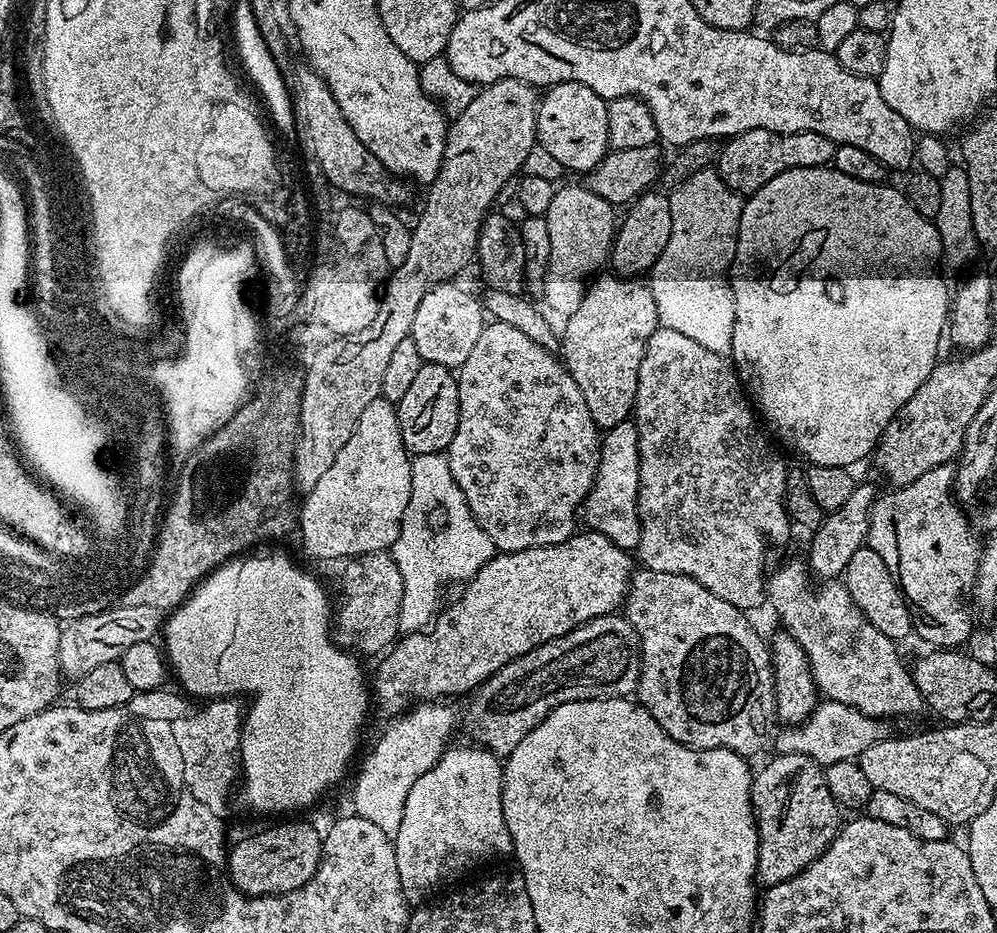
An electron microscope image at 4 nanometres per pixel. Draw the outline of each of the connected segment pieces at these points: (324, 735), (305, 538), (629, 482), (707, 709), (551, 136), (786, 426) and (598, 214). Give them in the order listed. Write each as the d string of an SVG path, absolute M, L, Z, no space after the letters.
M264 552L261 556L252 556L253 554L241 554L233 559L227 560L225 564L221 564L219 568L214 569L208 576L204 577L199 584L196 585L191 596L180 605L179 608L175 609L167 617L166 623L162 628L162 637L164 636L164 644L162 643L163 651L166 653L167 663L176 671L176 676L180 679L179 687L183 689L189 697L192 698L236 698L241 694L239 692L256 692L252 696L252 705L247 705L246 711L244 712L244 727L240 729L240 758L238 761L238 772L242 777L242 783L239 785L238 792L244 795L244 804L252 812L288 812L284 814L296 814L299 808L308 808L320 795L323 794L327 788L332 788L340 779L344 776L344 771L348 768L348 763L352 760L352 755L356 752L356 739L360 736L360 727L364 724L364 715L368 712L368 704L370 708L370 692L364 689L364 676L360 673L360 664L355 655L350 652L345 652L343 648L339 648L337 644L332 641L332 634L330 631L330 608L328 612L328 596L324 593L324 588L307 572L304 568L299 568L294 561L288 556L283 556L280 552Z
M377 398L362 410L354 434L338 458L330 465L330 470L318 478L313 488L303 497L304 505L298 508L298 537L304 548L316 560L340 560L370 554L386 552L398 538L402 518L406 514L406 502L410 502L410 453L402 442L402 434L396 417L396 406L391 400Z
M631 419L603 433L600 461L596 477L582 505L582 520L591 531L602 534L614 546L635 550L640 545L640 515L638 514L638 486L640 485L640 455L638 430Z
M641 567L632 573L622 612L640 639L640 683L635 695L666 735L687 748L729 748L745 758L763 750L768 735L769 740L773 735L772 724L777 723L772 653L741 609L710 594L694 578Z
M567 80L561 84L553 84L547 89L548 92L539 97L536 105L536 139L539 147L548 151L552 160L557 160L564 168L572 172L587 174L591 168L598 166L602 158L610 151L608 142L608 101L604 100L590 86L582 86L573 80Z
M831 166L786 170L770 178L766 186L751 193L743 201L736 235L736 256L732 259L730 269L734 294L734 334L730 360L763 423L770 432L772 427L771 435L781 445L784 443L786 447L793 448L802 459L808 460L809 465L848 468L858 463L863 456L871 457L880 435L896 417L896 411L910 398L914 398L914 390L918 390L918 386L930 378L941 355L940 336L942 340L950 307L950 288L948 292L943 278L936 273L941 263L941 250L942 242L935 223L918 214L918 210L910 206L899 187L891 188L888 182L858 182L858 178L850 178Z
M582 184L555 189L545 213L550 237L550 258L542 291L547 306L567 316L578 306L586 287L586 274L594 269L611 251L615 236L615 209Z

